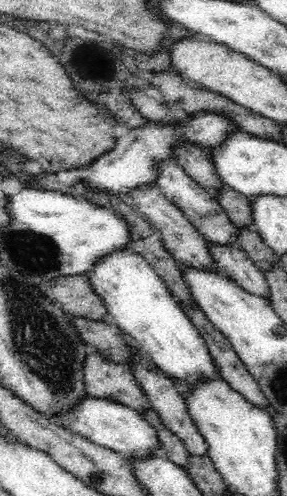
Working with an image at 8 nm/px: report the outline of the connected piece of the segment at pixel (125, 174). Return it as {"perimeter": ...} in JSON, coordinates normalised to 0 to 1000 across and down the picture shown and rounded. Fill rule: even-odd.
{"perimeter":[[[676,224],[669,232],[631,232],[634,242],[599,248],[530,248],[453,264],[418,264],[404,294],[373,310],[348,315],[300,359],[272,363],[314,389],[348,389],[355,397],[449,393],[502,373],[544,375],[564,335],[613,327],[613,302],[624,294],[690,294],[711,304],[774,298],[808,268],[843,264],[822,240],[791,226]]]}

